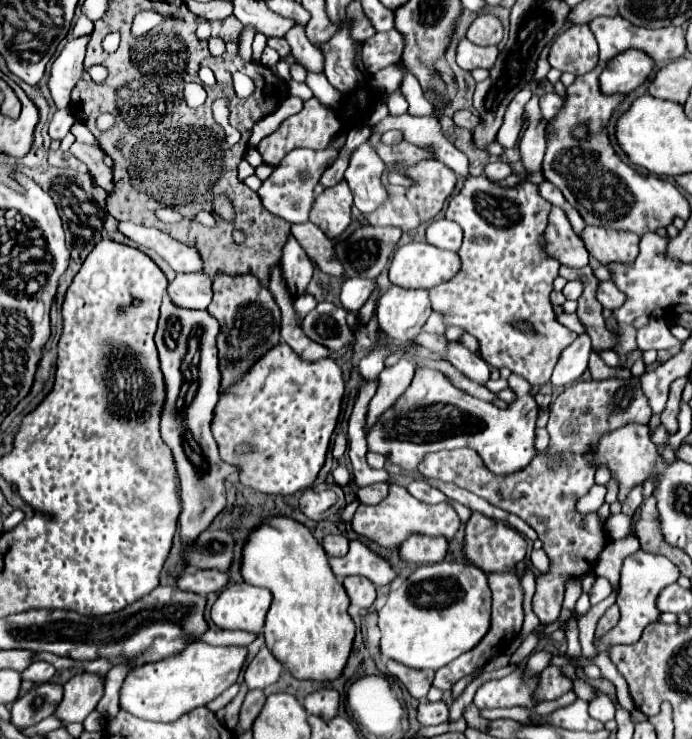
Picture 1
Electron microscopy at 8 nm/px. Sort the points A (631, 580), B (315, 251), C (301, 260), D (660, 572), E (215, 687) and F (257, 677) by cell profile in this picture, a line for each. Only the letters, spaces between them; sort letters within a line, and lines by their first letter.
A D
B
C
E
F

